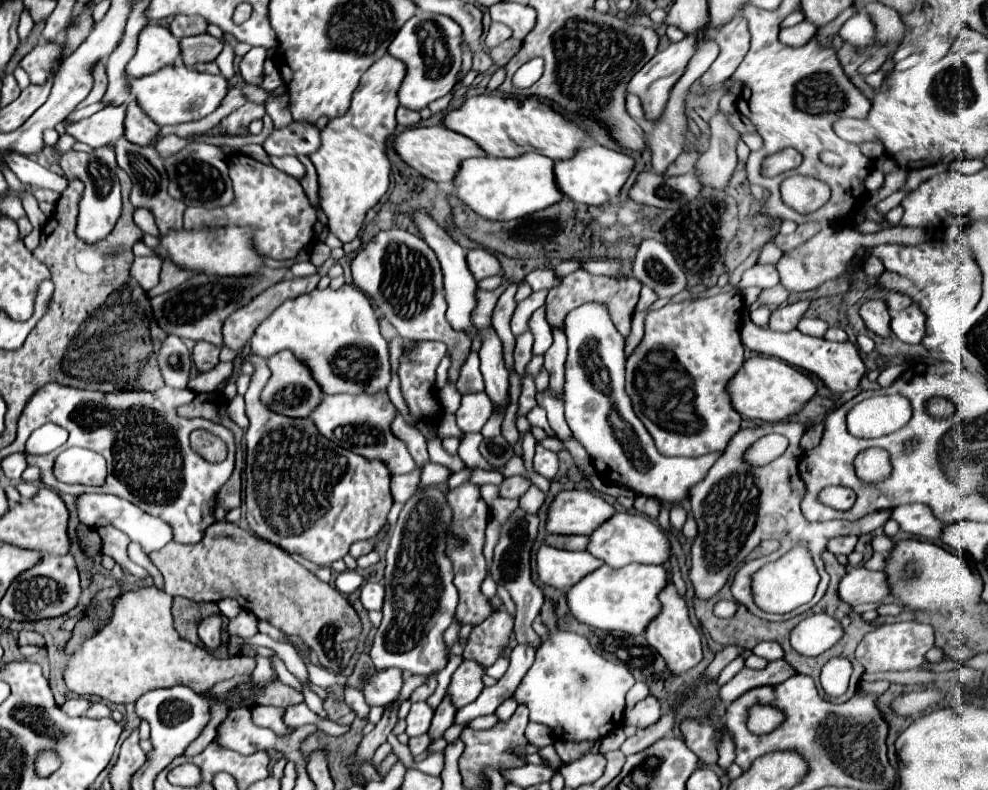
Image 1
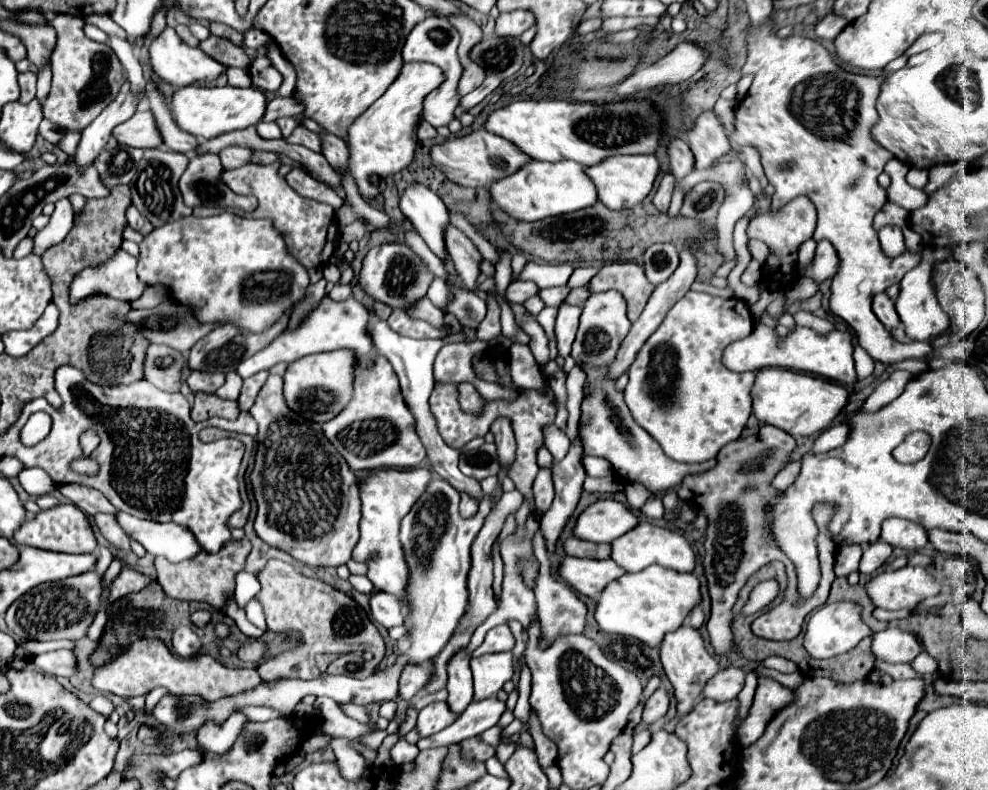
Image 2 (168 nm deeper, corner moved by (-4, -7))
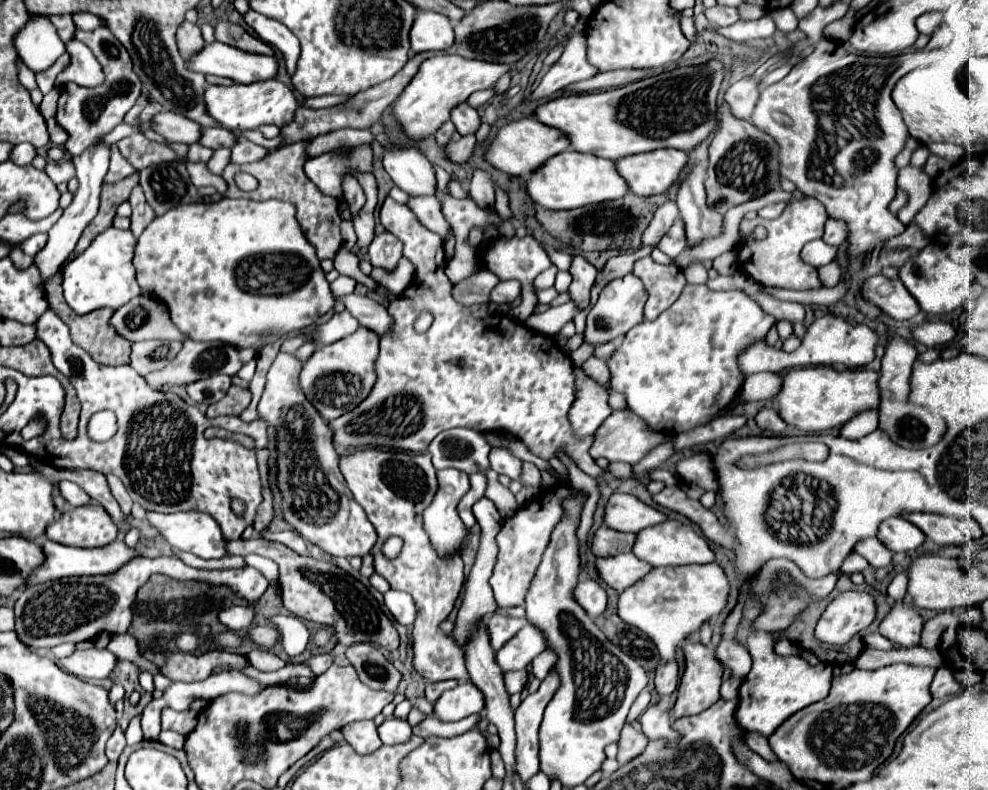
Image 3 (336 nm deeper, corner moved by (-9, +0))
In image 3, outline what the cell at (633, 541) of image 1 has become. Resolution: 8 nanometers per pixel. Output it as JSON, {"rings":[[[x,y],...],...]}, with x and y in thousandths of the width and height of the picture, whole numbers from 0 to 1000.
{"rings":[[[672,658],[668,663],[656,666],[656,671],[648,671],[644,676],[644,686],[640,699],[656,711],[658,716],[692,716],[692,714],[717,714],[723,711],[723,699],[717,684],[700,671],[698,663],[690,663],[686,658]]]}

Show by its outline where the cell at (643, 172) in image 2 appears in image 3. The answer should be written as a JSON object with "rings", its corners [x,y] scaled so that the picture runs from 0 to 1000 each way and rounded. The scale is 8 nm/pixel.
{"rings":[[[668,187],[652,195],[632,197],[621,208],[640,246],[662,248],[672,246],[674,238],[688,225],[688,215],[694,208],[694,192]]]}

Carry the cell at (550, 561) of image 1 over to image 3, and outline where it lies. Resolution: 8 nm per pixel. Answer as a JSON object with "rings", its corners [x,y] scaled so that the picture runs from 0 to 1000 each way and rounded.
{"rings":[[[638,699],[619,704],[619,706],[603,706],[601,716],[603,716],[607,734],[613,742],[621,744],[623,749],[634,747],[636,742],[646,737],[652,727],[656,727],[656,722],[660,722],[660,716],[656,716],[656,711],[648,711]]]}

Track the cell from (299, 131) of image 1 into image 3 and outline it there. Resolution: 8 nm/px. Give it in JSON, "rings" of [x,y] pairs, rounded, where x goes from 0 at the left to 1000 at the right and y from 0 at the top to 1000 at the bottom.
{"rings":[[[243,175],[241,182],[235,187],[235,200],[233,203],[237,208],[253,208],[253,205],[265,203],[269,195],[271,195],[269,187],[257,182],[257,180],[249,177],[249,175]]]}

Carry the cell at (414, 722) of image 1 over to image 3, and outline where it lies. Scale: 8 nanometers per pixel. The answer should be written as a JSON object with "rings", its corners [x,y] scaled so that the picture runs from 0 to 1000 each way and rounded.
{"rings":[[[478,863],[464,866],[457,873],[451,873],[441,889],[439,889],[439,909],[445,909],[447,914],[462,914],[476,904],[490,899],[490,881],[488,876],[478,868]]]}

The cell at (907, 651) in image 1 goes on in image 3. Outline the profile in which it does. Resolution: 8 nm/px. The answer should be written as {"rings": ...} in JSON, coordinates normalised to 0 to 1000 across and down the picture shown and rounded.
{"rings":[[[911,762],[911,765],[903,765],[903,772],[893,785],[889,800],[901,813],[913,820],[921,820],[931,815],[933,795],[935,795],[935,785],[929,777],[929,772],[925,772],[921,762]]]}

